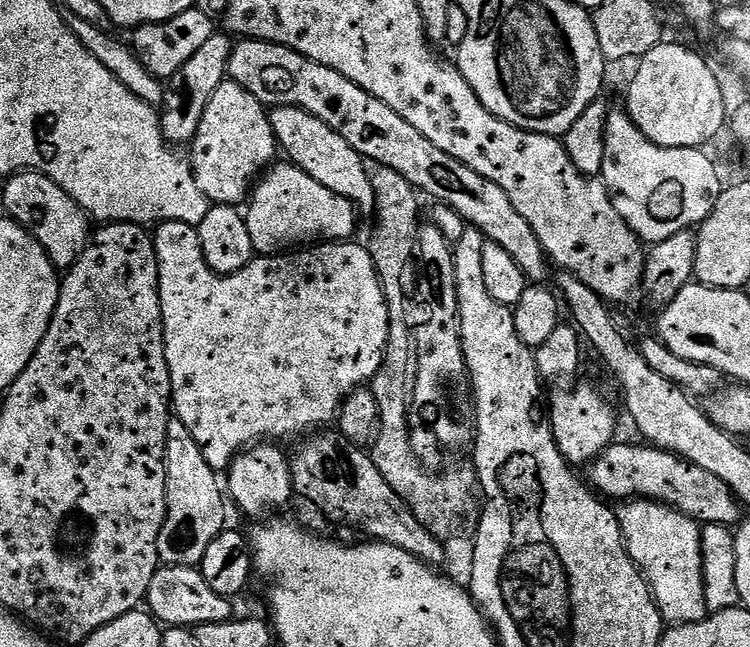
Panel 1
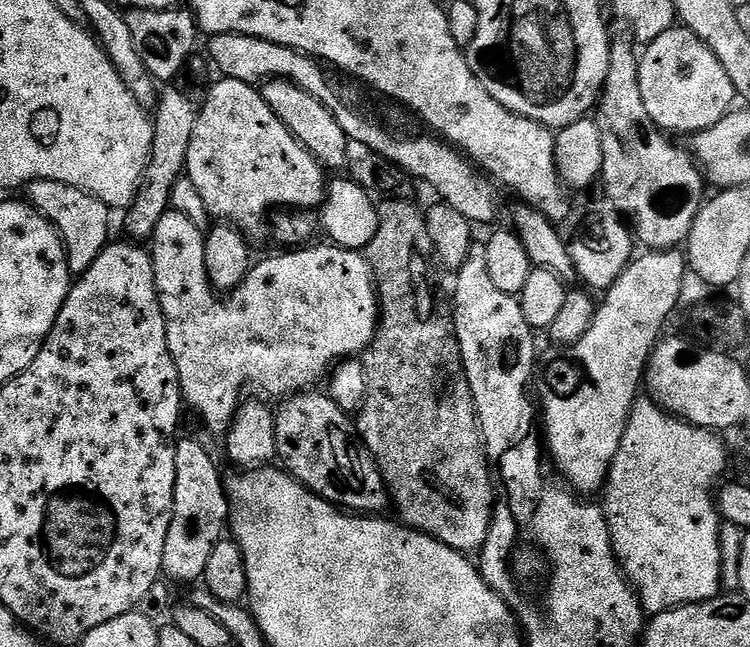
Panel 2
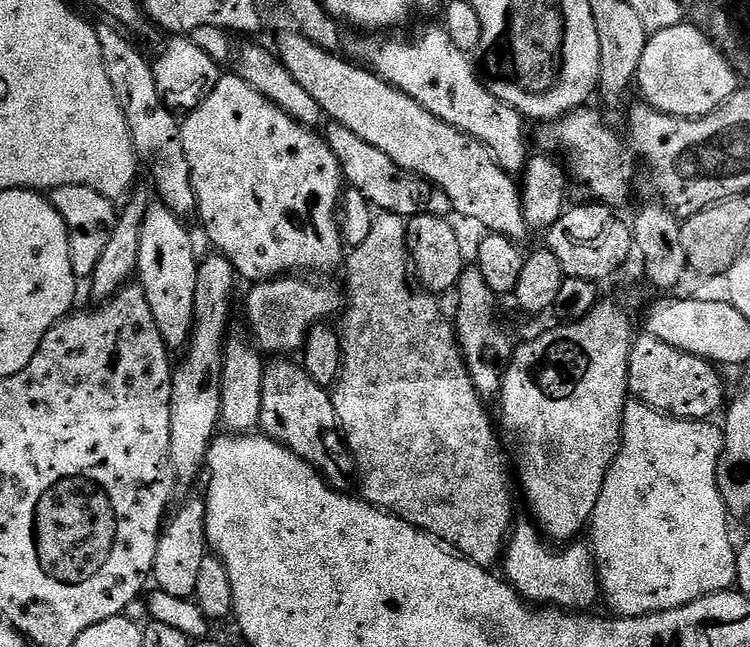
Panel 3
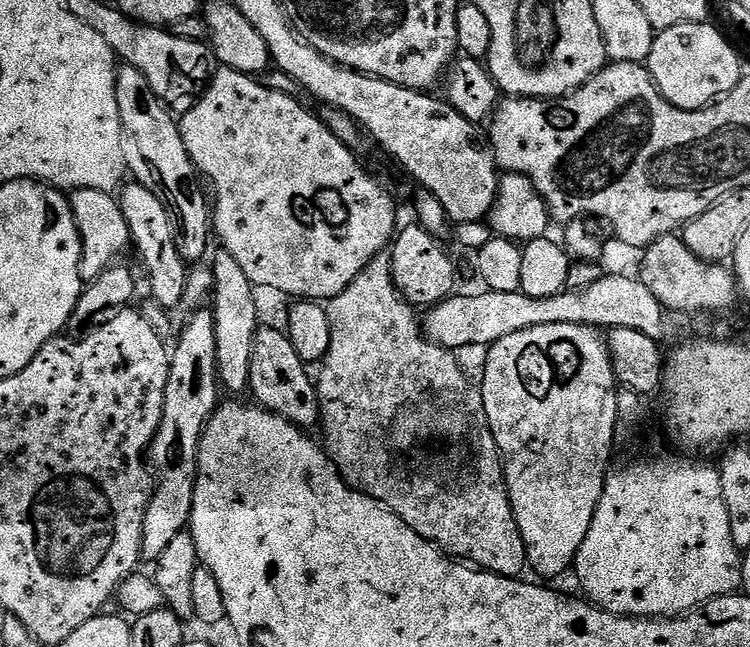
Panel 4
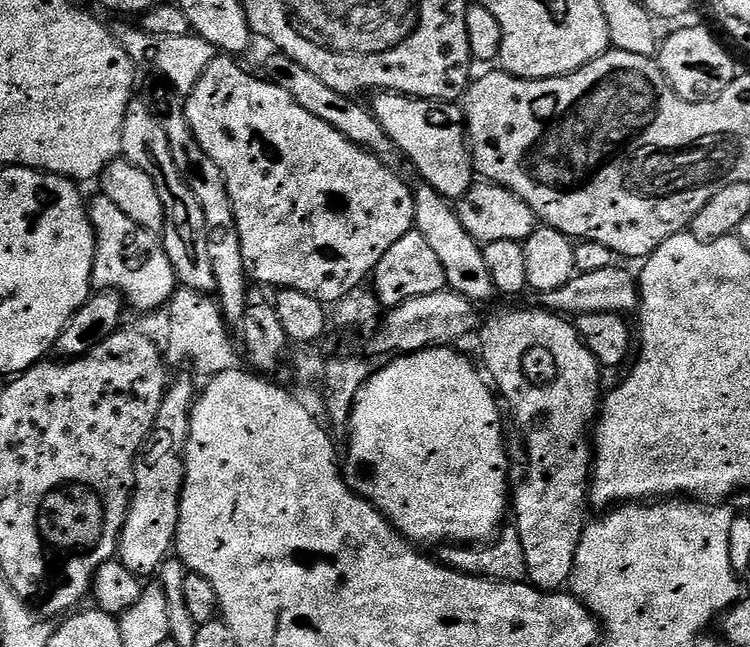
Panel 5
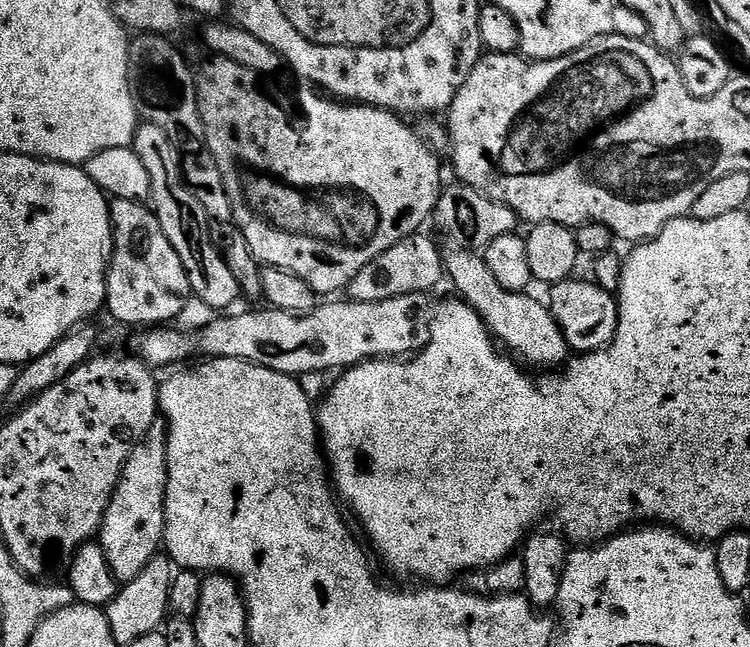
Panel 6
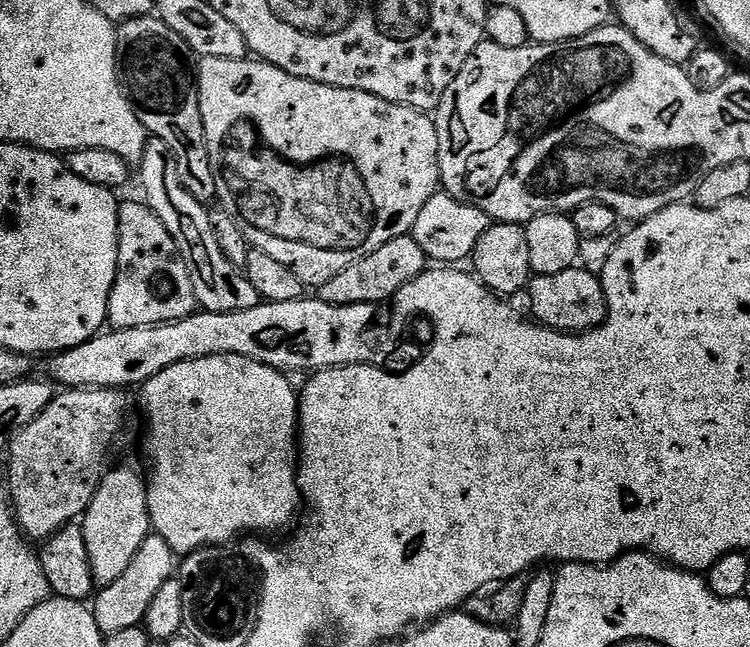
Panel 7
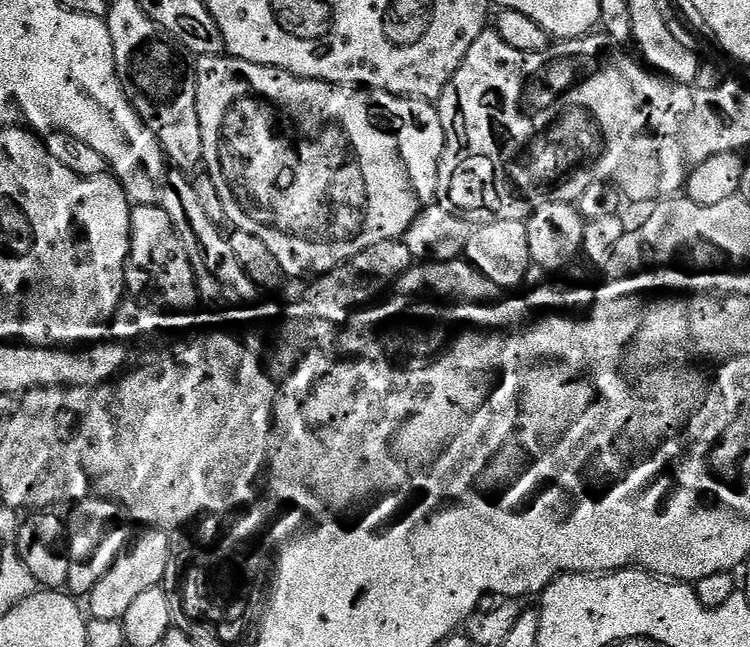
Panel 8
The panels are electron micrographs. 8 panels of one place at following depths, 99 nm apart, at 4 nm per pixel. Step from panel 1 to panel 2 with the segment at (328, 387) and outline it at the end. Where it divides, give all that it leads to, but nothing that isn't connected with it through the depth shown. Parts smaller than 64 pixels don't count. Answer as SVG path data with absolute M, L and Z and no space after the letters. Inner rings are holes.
M170 210L158 222L150 241L150 255L152 257L152 273L156 283L156 293L160 309L166 322L166 342L170 346L170 354L174 358L174 366L178 370L180 379L180 395L183 403L188 404L200 415L200 420L212 432L227 433L228 427L232 424L236 411L240 408L245 399L244 391L249 388L252 392L257 392L257 397L276 396L275 398L287 398L294 396L298 392L306 392L317 387L316 383L323 381L331 373L333 367L341 360L359 357L367 352L369 344L376 336L378 327L378 293L372 278L372 272L368 269L368 262L359 251L350 248L338 248L331 242L323 242L317 248L313 246L300 246L295 250L284 250L281 256L272 256L269 260L253 263L248 269L248 277L240 287L227 293L226 299L221 298L214 291L208 282L208 275L204 269L204 238L205 233L186 214Z

